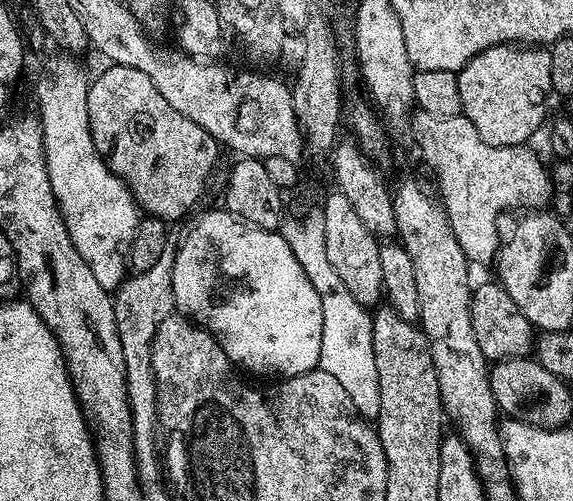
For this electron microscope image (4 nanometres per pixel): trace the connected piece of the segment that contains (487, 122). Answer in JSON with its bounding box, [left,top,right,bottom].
[457,45,552,147]

